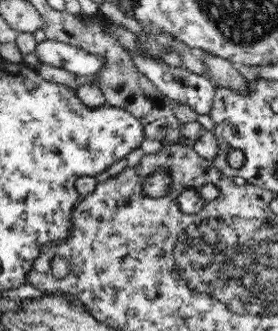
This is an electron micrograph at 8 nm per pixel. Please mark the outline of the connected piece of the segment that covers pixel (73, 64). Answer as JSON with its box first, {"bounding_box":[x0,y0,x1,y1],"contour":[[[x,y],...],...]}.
{"bounding_box":[35,39,107,75],"contour":[[[50,39],[38,43],[35,51],[42,63],[65,69],[76,75],[92,75],[107,66],[101,55]]]}

